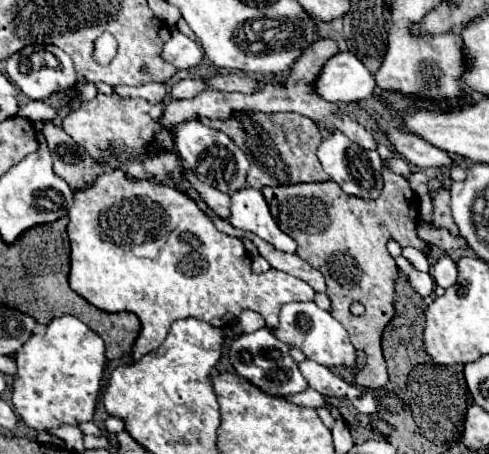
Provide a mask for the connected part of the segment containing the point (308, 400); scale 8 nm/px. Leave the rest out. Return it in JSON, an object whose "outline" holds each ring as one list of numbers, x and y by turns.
{"outline":[[306,389,306,391,302,391,302,393,294,393,294,395,272,395,272,397,276,397,276,399,284,399,284,401,290,401,290,403,294,403,294,405,304,405,304,407,320,407,320,405,326,405,326,401,324,401,324,397,318,393,318,391,314,391,314,389]]}

